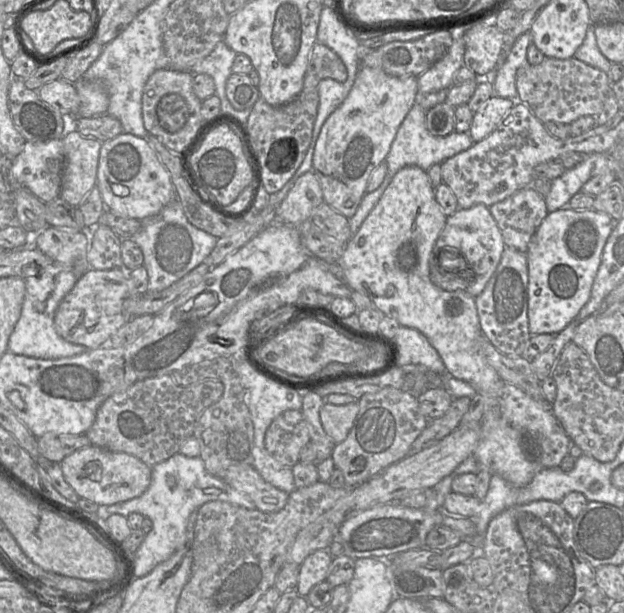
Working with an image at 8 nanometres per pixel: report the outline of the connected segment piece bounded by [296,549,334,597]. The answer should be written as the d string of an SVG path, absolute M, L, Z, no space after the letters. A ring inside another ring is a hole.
M329 549L318 550L309 555L299 568L296 591L306 597L317 584L326 581L333 557Z

